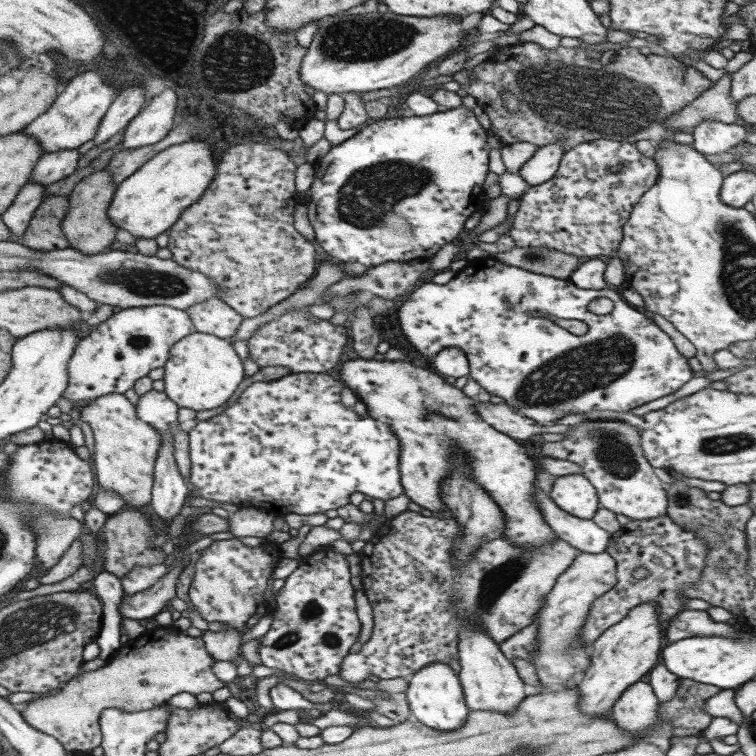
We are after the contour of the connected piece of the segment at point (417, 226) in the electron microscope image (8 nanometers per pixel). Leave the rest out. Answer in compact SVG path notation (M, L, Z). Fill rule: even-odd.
M458 106L458 108L441 110L436 114L428 116L408 114L403 117L383 118L370 121L364 125L363 130L360 130L358 134L354 134L352 138L347 138L342 144L338 144L338 146L333 146L324 157L312 163L315 170L315 177L309 188L308 199L306 200L308 205L308 220L310 220L312 228L315 230L314 242L319 251L323 255L337 259L342 263L360 262L360 264L364 264L364 266L367 267L378 266L388 262L408 262L418 258L429 261L445 244L452 242L454 238L458 238L460 232L464 230L464 222L466 222L474 212L481 209L481 205L485 199L483 183L489 172L488 154L490 147L486 141L486 135L487 131L482 128L474 112L464 106ZM376 208L388 208L388 210L390 210L388 214L394 214L394 216L396 216L396 212L398 212L398 216L408 218L408 220L410 220L410 222L406 222L406 226L408 226L408 230L410 230L410 232L406 232L408 238L402 238L402 230L396 228L394 224L388 226L382 216L380 216L380 220L374 220L372 214L374 214Z

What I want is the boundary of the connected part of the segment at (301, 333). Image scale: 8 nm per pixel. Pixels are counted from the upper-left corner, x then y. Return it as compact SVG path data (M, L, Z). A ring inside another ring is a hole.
M306 308L286 311L254 331L248 339L249 358L260 369L266 366L286 366L292 374L327 373L340 364L342 348L350 342L349 335L345 326L314 318Z

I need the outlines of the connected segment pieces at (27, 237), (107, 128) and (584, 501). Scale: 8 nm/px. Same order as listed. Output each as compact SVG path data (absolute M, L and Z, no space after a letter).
M70 196L46 197L30 219L20 242L26 248L34 248L34 250L42 250L42 252L68 248L70 244L68 244L66 236L62 234L60 223L68 213Z
M141 85L126 86L122 88L110 107L106 115L102 117L98 131L92 139L94 146L108 140L118 131L124 130L128 123L140 112L142 104L145 102L145 89Z
M580 474L556 478L552 484L551 498L558 508L584 520L590 520L601 507L596 489Z

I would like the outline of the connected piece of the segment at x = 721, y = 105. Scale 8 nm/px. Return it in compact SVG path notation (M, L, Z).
M737 54L733 60L730 60L726 75L715 81L712 87L702 92L688 106L684 106L680 112L666 118L664 127L672 130L672 132L678 132L693 129L702 119L710 119L726 124L736 122L736 118L739 116L736 101L730 95L730 74L736 71L736 68L743 66L745 62L748 62L748 58L748 54Z

